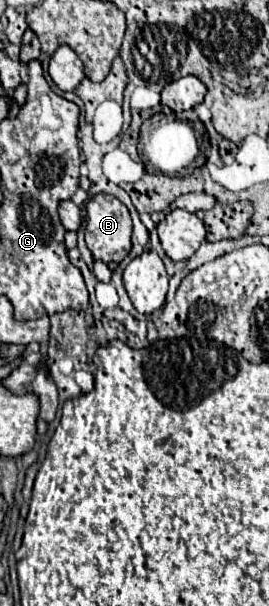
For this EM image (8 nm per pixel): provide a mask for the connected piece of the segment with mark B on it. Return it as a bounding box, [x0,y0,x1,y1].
[83,194,133,264]

